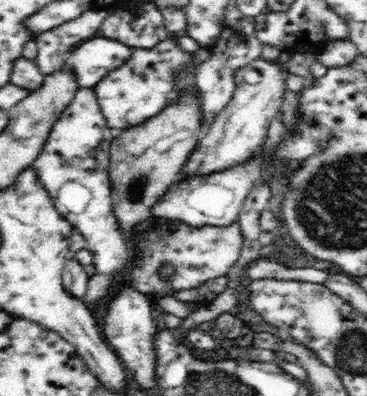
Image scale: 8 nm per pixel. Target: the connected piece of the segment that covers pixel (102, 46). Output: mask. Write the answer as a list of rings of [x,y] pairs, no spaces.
[[[103,36],[82,41],[72,49],[63,70],[75,74],[79,88],[94,87],[131,59],[135,48]]]

